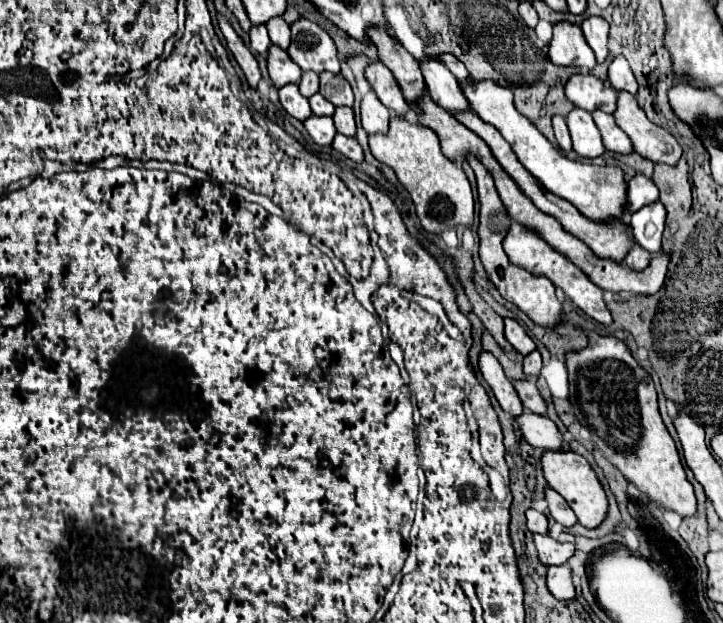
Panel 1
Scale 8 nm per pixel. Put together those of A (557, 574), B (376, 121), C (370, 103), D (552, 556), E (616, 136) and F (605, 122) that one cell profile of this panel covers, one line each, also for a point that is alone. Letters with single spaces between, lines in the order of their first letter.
A
B C
D
E F

